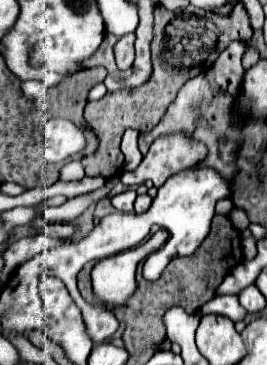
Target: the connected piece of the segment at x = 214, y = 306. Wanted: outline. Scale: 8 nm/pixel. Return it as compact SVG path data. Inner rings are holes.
M217 295L217 297L213 297L211 301L207 301L201 307L201 313L203 315L207 315L207 313L225 315L225 317L229 317L235 323L237 321L245 321L245 317L247 317L247 311L241 307L237 295Z

